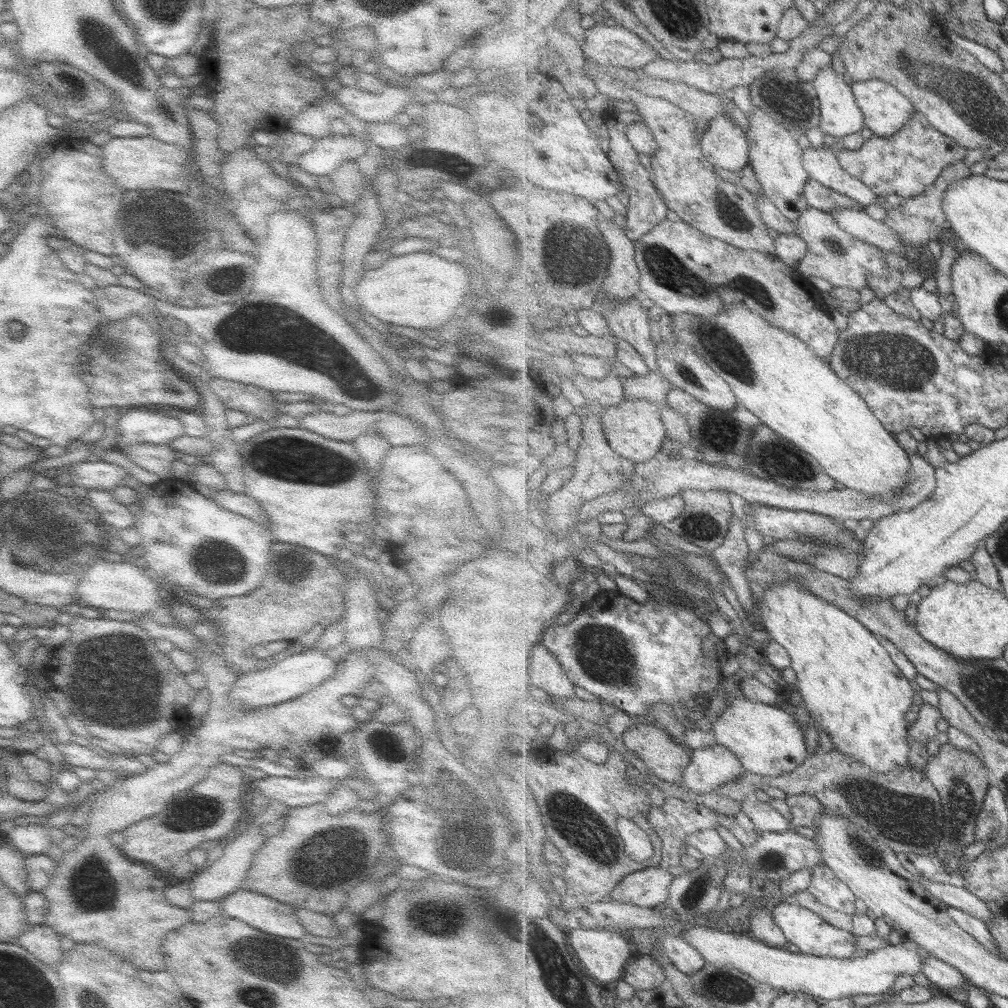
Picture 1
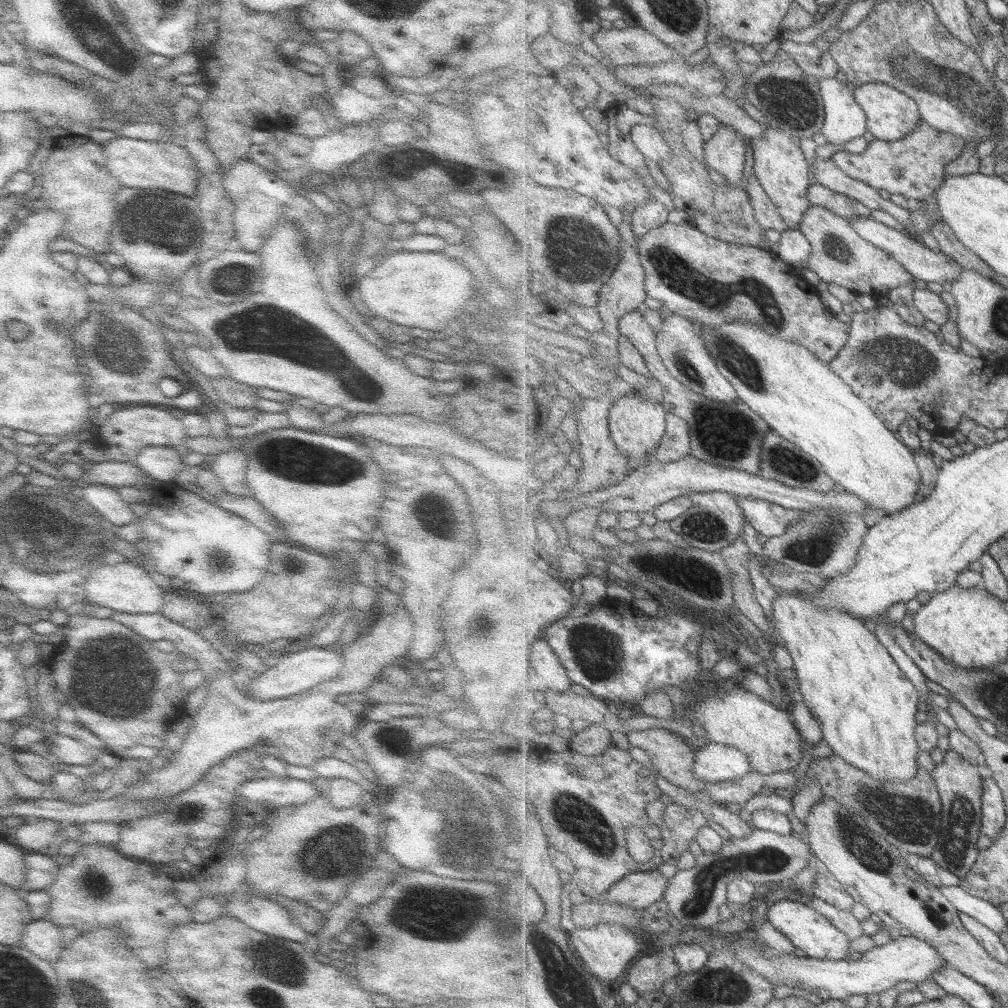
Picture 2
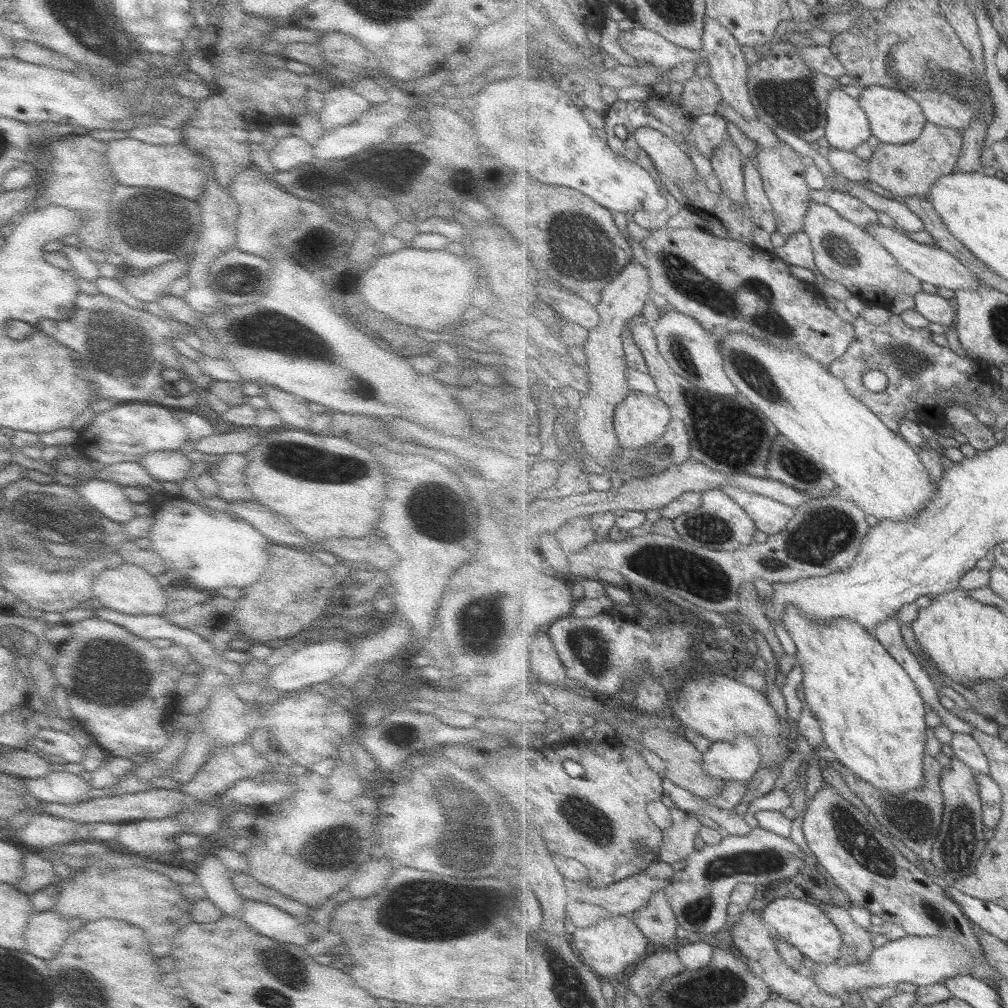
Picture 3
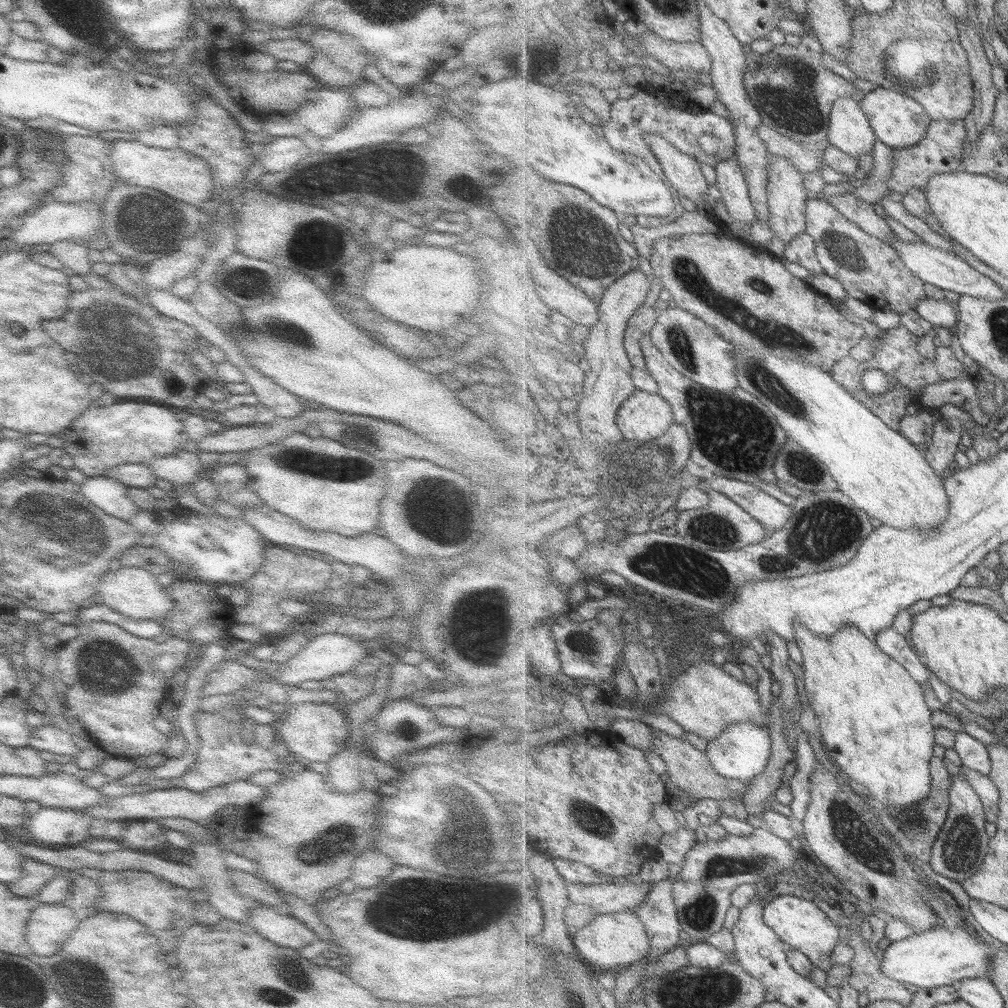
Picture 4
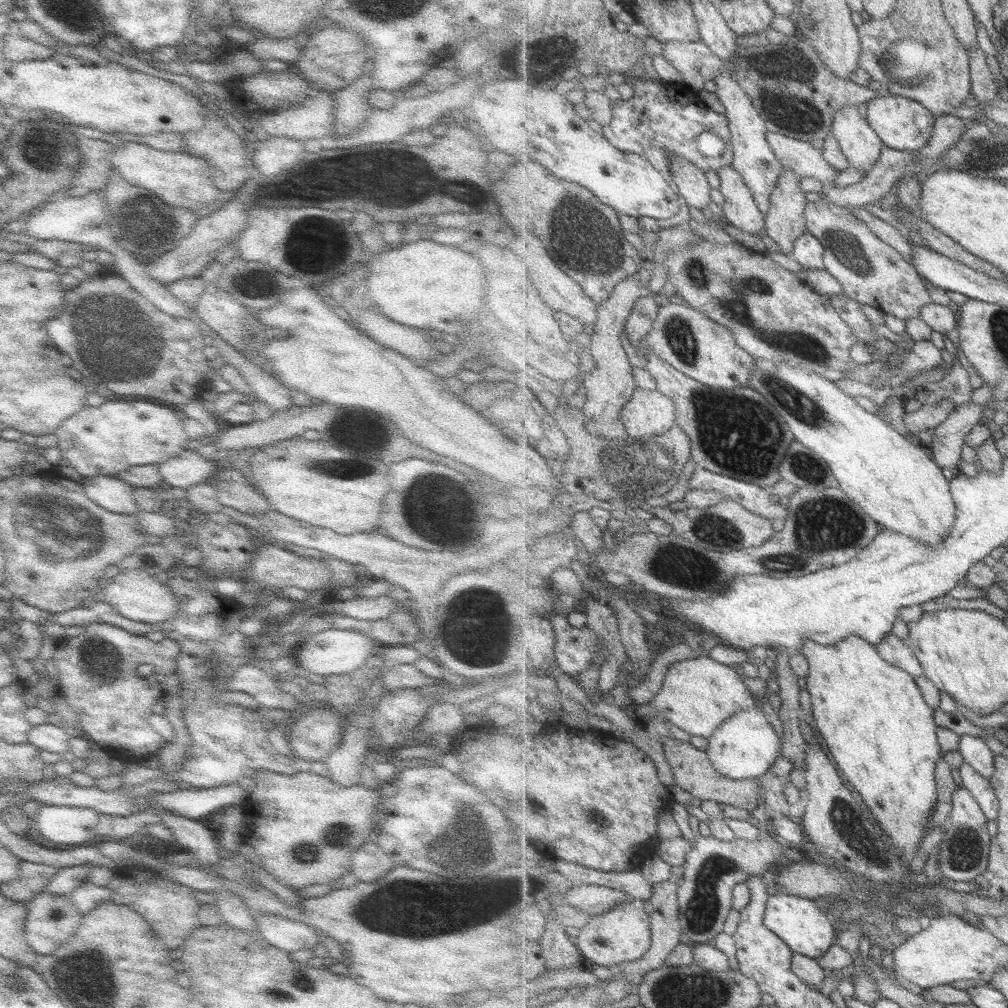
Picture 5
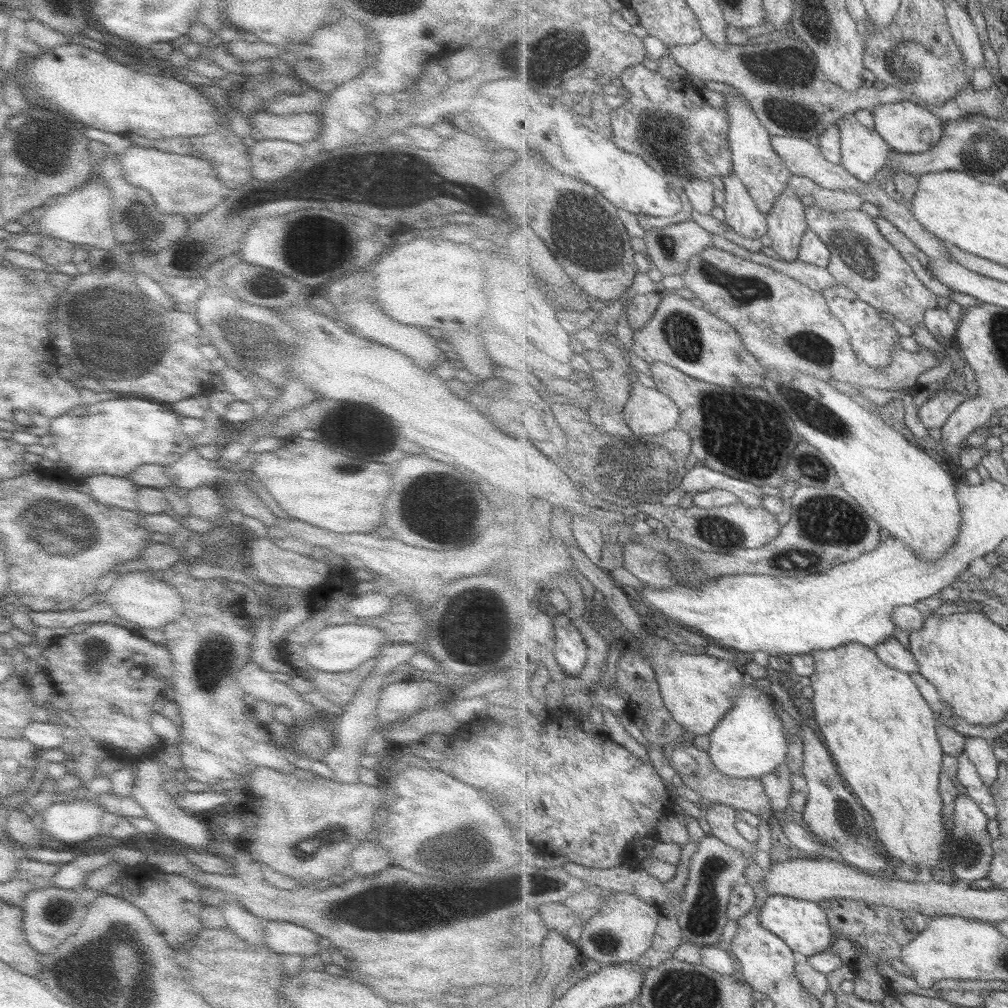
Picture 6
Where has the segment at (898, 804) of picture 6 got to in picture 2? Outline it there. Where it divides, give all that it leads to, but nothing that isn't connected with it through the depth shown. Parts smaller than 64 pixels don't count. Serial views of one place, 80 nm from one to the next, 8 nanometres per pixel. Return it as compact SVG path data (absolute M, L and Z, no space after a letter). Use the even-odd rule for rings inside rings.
M779 592L777 598L772 603L772 615L771 624L775 625L771 626L773 626L775 632L783 640L783 644L785 644L786 649L794 660L794 671L799 680L799 692L803 696L803 702L809 708L814 718L821 724L824 740L833 749L834 754L840 756L859 770L866 772L879 782L890 782L890 780L892 782L907 782L911 778L916 778L918 768L920 768L918 756L920 756L922 751L919 748L919 743L915 740L915 730L919 726L917 712L919 712L920 692L917 690L916 685L913 684L913 681L909 680L909 677L901 670L896 660L891 657L889 650L878 640L875 631L856 617L837 610L825 611L825 609L817 607L813 601L807 601L807 599L803 599L803 596L797 597L797 594Z

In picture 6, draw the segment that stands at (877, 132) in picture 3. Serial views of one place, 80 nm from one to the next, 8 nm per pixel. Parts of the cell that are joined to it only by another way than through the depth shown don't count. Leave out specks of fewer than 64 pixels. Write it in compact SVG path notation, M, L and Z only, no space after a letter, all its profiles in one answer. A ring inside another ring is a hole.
M905 101L883 105L873 110L873 122L879 133L894 151L904 154L921 154L943 139L943 121L923 105Z

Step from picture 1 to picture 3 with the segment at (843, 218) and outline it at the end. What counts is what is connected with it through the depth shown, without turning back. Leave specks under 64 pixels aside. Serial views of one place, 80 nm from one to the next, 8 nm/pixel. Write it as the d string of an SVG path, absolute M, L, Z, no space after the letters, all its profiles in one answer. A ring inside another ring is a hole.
M871 225L869 229L865 229L869 236L873 236L883 248L887 249L896 259L899 264L921 280L939 288L948 288L952 291L957 290L976 290L982 286L982 280L970 268L967 268L957 257L949 254L946 250L937 246L929 246L929 244L919 244L911 238L907 238L905 234L899 234L894 228L886 228L885 226Z

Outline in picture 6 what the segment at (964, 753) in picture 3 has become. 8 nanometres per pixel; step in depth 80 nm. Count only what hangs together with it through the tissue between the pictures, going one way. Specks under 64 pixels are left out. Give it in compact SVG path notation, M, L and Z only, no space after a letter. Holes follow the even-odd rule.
M968 737L964 751L976 764L987 786L993 786L1000 775L1000 761L993 752L994 741L984 737Z

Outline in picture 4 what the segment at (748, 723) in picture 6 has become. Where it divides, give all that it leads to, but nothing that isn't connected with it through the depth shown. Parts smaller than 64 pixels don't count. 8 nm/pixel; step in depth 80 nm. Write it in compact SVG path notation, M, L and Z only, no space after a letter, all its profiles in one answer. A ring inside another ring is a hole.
M733 724L717 738L708 741L706 753L712 767L725 778L749 783L750 780L765 772L772 758L771 734L767 727L757 724Z

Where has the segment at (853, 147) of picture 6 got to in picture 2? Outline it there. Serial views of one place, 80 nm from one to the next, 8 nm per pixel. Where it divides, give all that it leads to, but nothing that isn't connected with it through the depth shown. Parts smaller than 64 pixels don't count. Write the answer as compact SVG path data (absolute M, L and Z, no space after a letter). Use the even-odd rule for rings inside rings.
M837 78L819 79L823 96L825 123L822 135L827 142L839 149L868 133L868 117L856 101L854 92Z

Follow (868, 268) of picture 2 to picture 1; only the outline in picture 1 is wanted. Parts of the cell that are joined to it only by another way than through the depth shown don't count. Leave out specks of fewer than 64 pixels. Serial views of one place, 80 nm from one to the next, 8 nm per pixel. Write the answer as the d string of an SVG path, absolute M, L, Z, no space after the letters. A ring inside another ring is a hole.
M809 207L801 213L796 232L808 245L807 256L796 267L797 272L805 277L816 276L826 280L833 287L859 291L868 287L870 274L873 276L890 274L890 266L884 251L845 232L831 213Z

